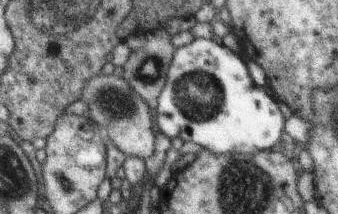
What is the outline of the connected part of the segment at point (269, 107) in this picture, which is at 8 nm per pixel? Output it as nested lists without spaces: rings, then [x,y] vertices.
[[[195,38],[190,44],[186,44],[186,46],[182,48],[178,48],[176,52],[174,52],[174,56],[172,56],[172,63],[168,68],[167,78],[165,81],[165,87],[162,88],[160,92],[160,97],[158,98],[158,106],[155,110],[156,112],[156,124],[158,124],[158,131],[162,132],[164,136],[168,136],[168,138],[180,138],[180,140],[184,140],[185,142],[194,142],[201,146],[202,149],[208,150],[213,154],[255,154],[264,150],[271,150],[271,148],[278,144],[280,140],[280,136],[282,136],[282,132],[285,131],[286,118],[280,112],[279,104],[274,99],[266,94],[266,90],[263,87],[258,87],[255,83],[253,83],[252,78],[248,72],[247,64],[230,50],[224,46],[224,44],[216,44],[212,39],[202,39]]]

